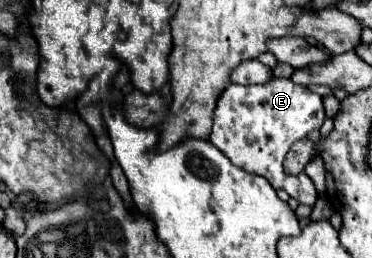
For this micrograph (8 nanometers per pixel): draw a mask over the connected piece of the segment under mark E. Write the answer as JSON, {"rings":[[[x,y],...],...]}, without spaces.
{"rings":[[[271,77],[265,85],[235,85],[221,91],[215,107],[213,131],[209,141],[221,149],[233,165],[265,177],[275,189],[285,189],[303,205],[315,205],[317,191],[305,175],[287,175],[283,161],[291,145],[317,131],[325,121],[323,97],[285,77]]]}

